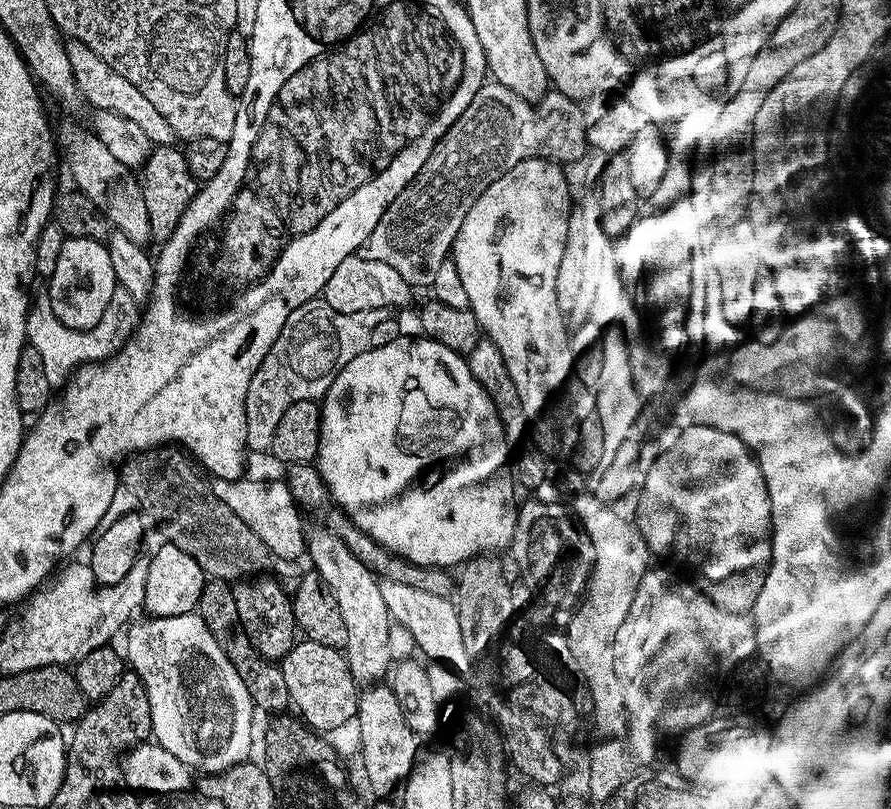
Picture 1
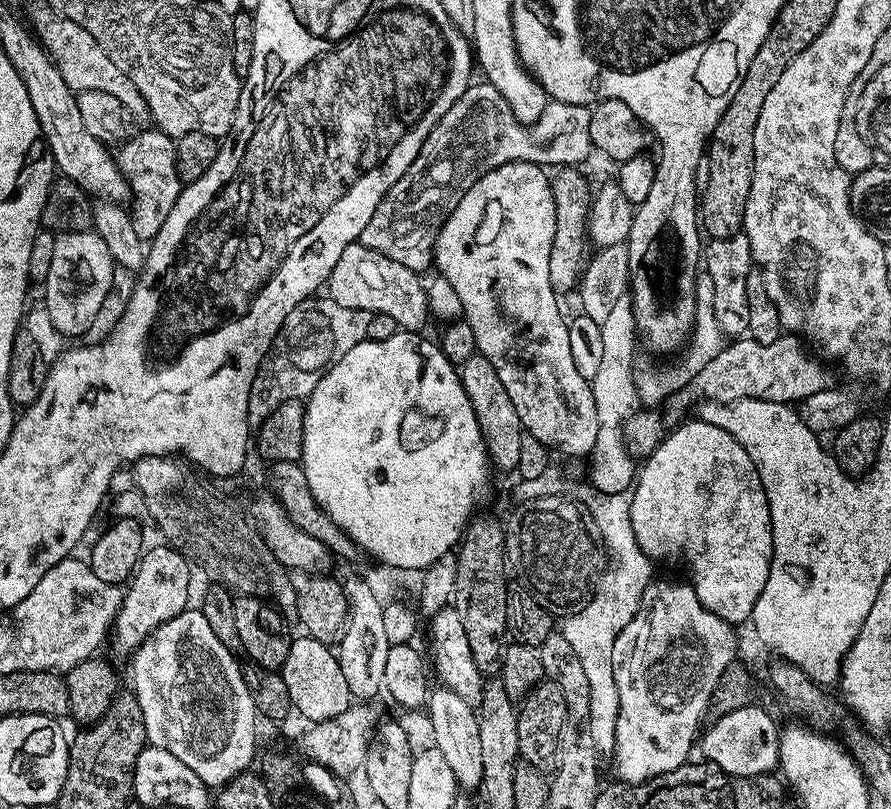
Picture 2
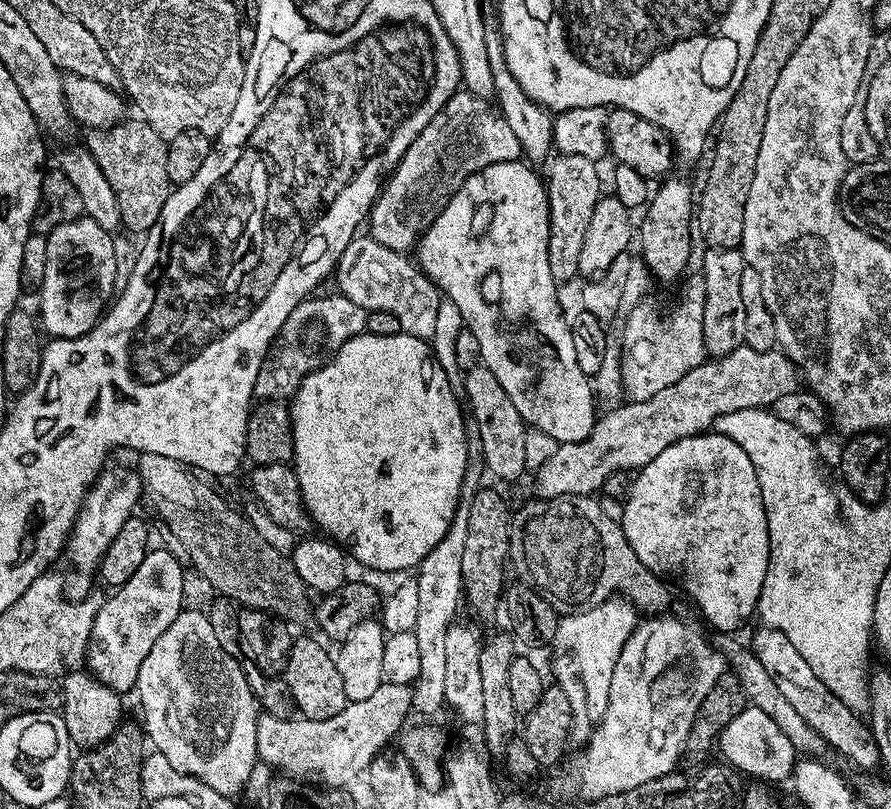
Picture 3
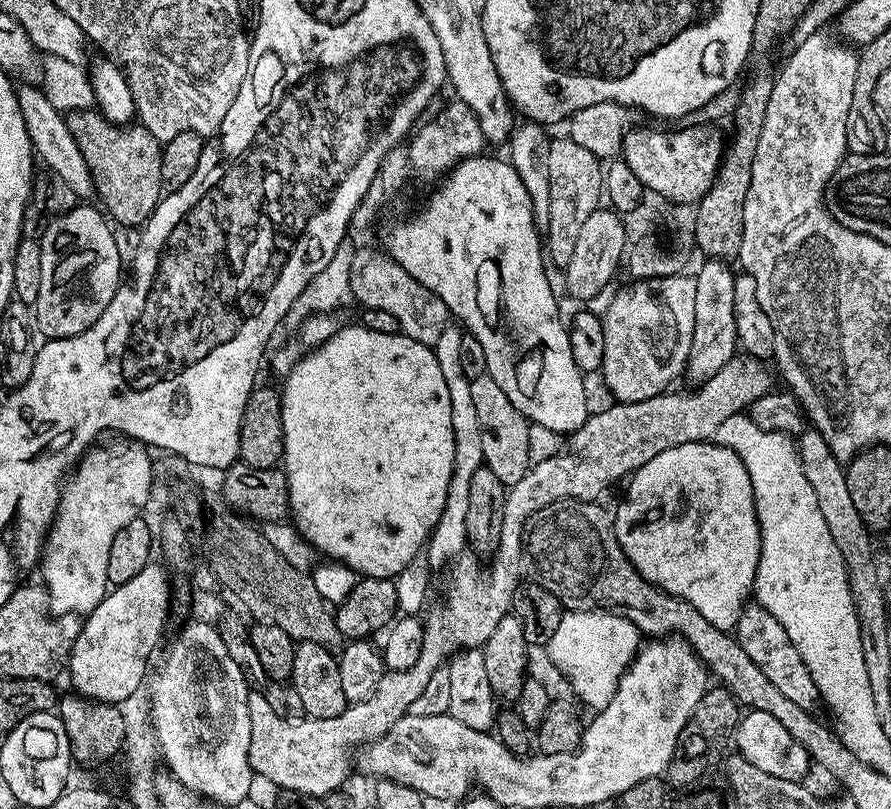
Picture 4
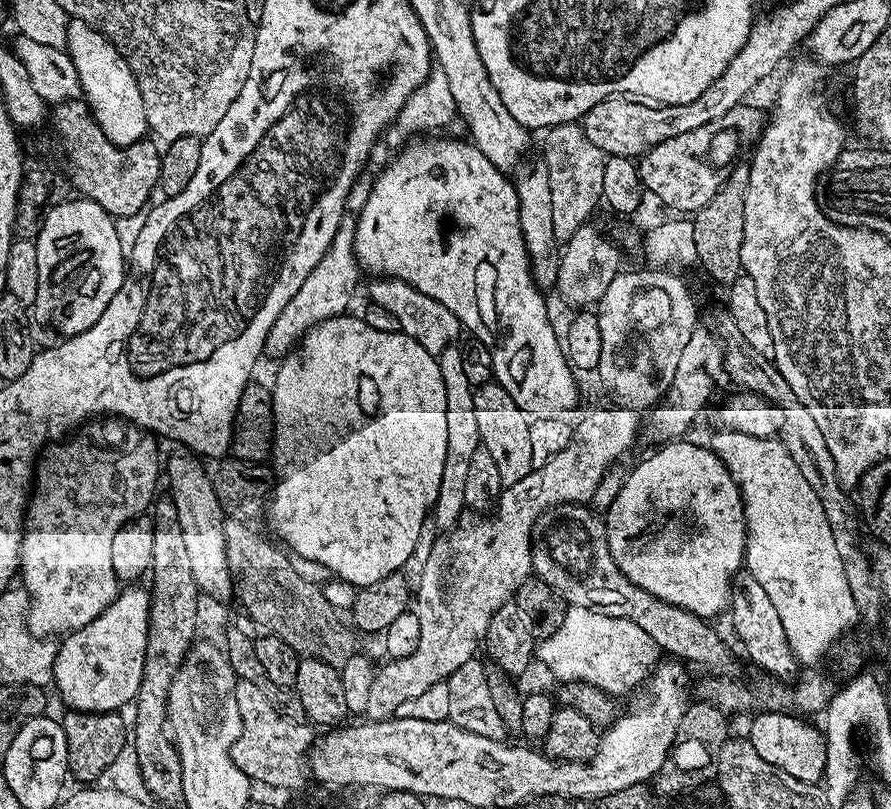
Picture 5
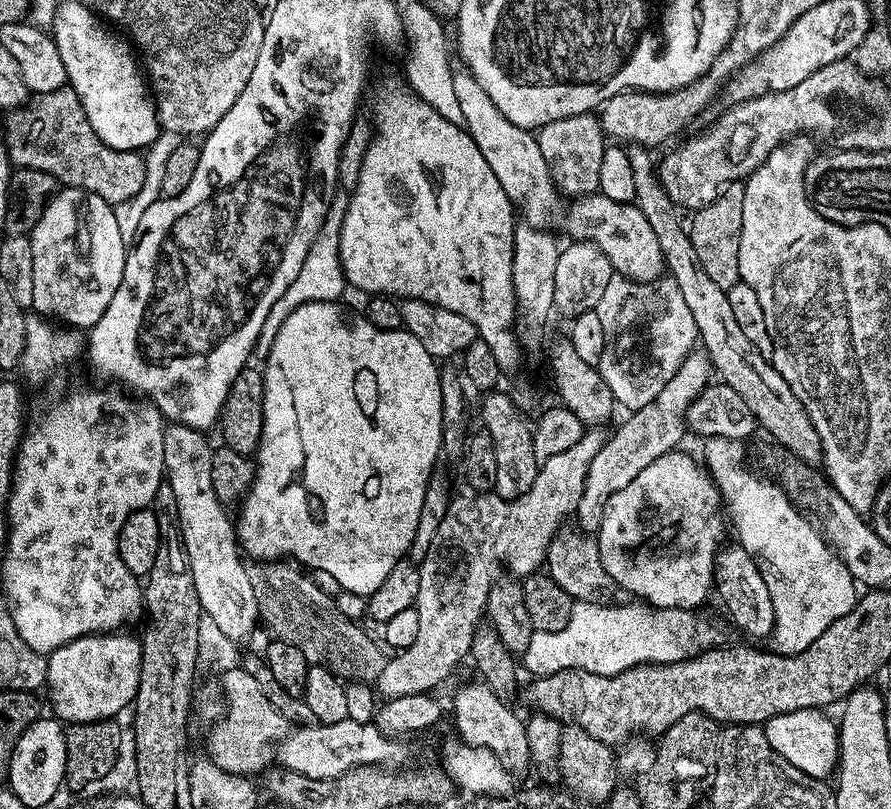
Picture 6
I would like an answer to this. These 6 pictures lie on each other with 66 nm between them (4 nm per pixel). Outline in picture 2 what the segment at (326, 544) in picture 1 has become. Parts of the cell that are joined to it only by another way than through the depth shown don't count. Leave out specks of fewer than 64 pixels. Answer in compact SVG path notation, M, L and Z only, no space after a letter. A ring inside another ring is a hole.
M354 574L342 584L344 594L348 597L348 625L346 634L338 645L338 655L342 674L346 678L346 686L350 686L350 694L357 701L368 702L371 696L381 695L386 674L386 654L390 647L382 623L384 605L373 597L373 592Z

